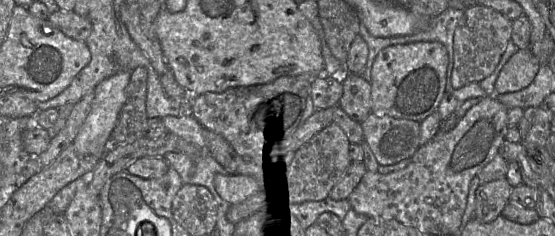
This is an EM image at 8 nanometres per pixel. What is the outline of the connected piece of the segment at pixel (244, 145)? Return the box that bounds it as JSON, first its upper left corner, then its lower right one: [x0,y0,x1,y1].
[192,75,312,158]

